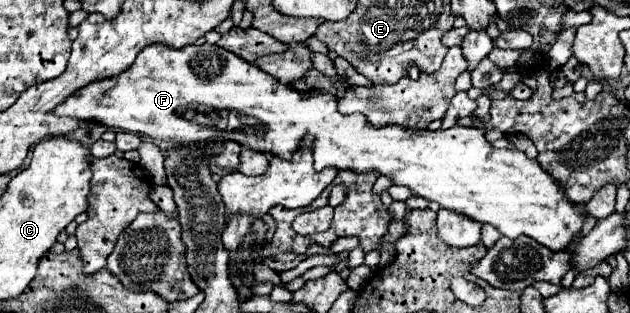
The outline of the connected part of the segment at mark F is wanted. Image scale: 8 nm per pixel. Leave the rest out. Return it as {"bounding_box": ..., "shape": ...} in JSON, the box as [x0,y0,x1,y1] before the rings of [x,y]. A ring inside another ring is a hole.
{"bounding_box":[55,44,585,250],"shape":[[[151,44],[139,52],[137,60],[121,72],[117,78],[105,78],[93,84],[87,84],[73,96],[69,96],[63,104],[55,108],[57,116],[71,116],[77,120],[95,120],[111,128],[119,128],[123,132],[137,132],[139,136],[147,136],[151,140],[163,142],[199,142],[209,138],[225,138],[235,140],[243,148],[277,156],[281,160],[289,160],[295,150],[301,148],[305,136],[313,136],[313,166],[315,170],[337,168],[351,170],[357,174],[377,172],[387,176],[397,186],[407,186],[415,196],[423,196],[431,202],[437,202],[441,208],[451,212],[461,212],[471,220],[481,224],[495,226],[503,236],[517,238],[521,234],[537,240],[551,250],[563,250],[571,244],[571,240],[579,234],[585,216],[581,216],[573,202],[565,200],[563,188],[537,164],[537,160],[529,160],[519,150],[497,150],[487,140],[485,134],[477,128],[453,126],[449,130],[409,130],[395,124],[389,126],[373,126],[365,122],[361,114],[341,114],[337,110],[337,100],[333,94],[319,92],[315,96],[305,96],[291,86],[281,84],[255,64],[241,60],[237,54],[223,50],[215,44],[191,44],[185,48],[167,48],[165,44]],[[197,108],[209,108],[213,114],[221,112],[241,112],[243,116],[251,116],[253,120],[227,120],[229,116],[219,116],[219,120],[201,120],[193,112]]]}

